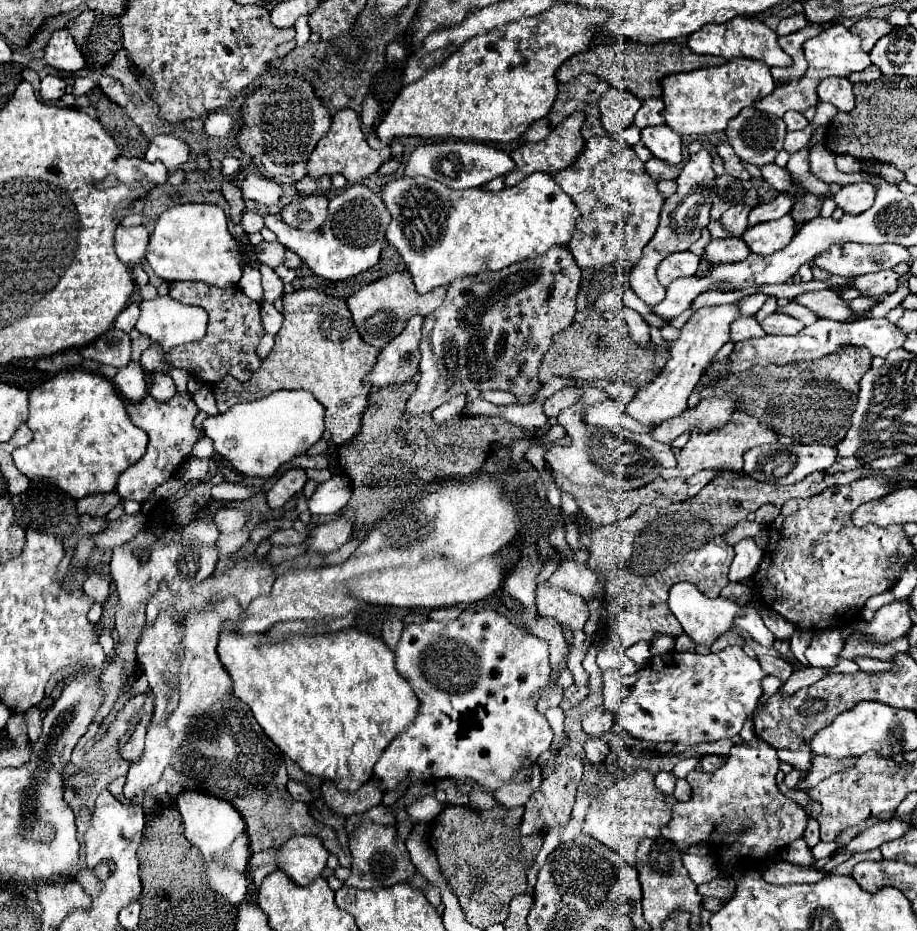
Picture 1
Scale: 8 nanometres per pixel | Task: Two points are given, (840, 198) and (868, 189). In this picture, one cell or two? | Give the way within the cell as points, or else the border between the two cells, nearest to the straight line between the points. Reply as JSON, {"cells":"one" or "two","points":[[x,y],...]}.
{"cells":"one","points":[[854,195]]}

